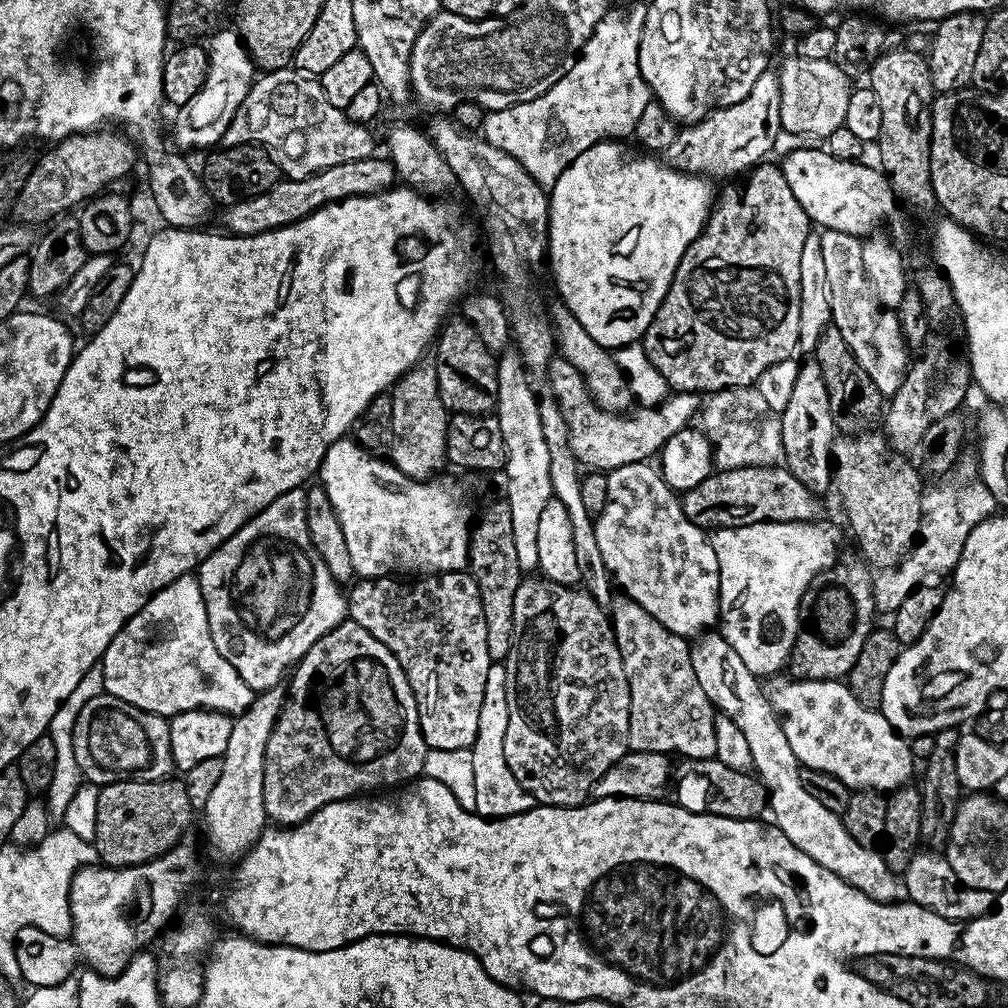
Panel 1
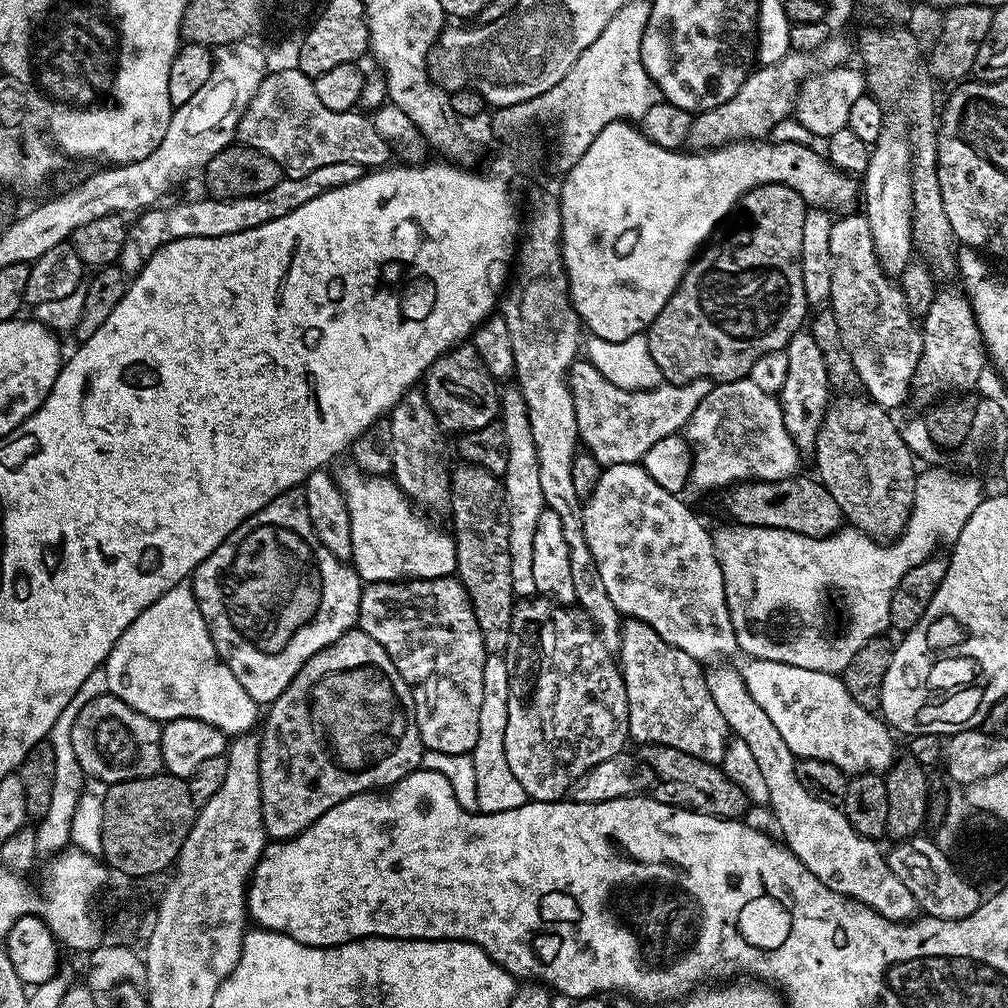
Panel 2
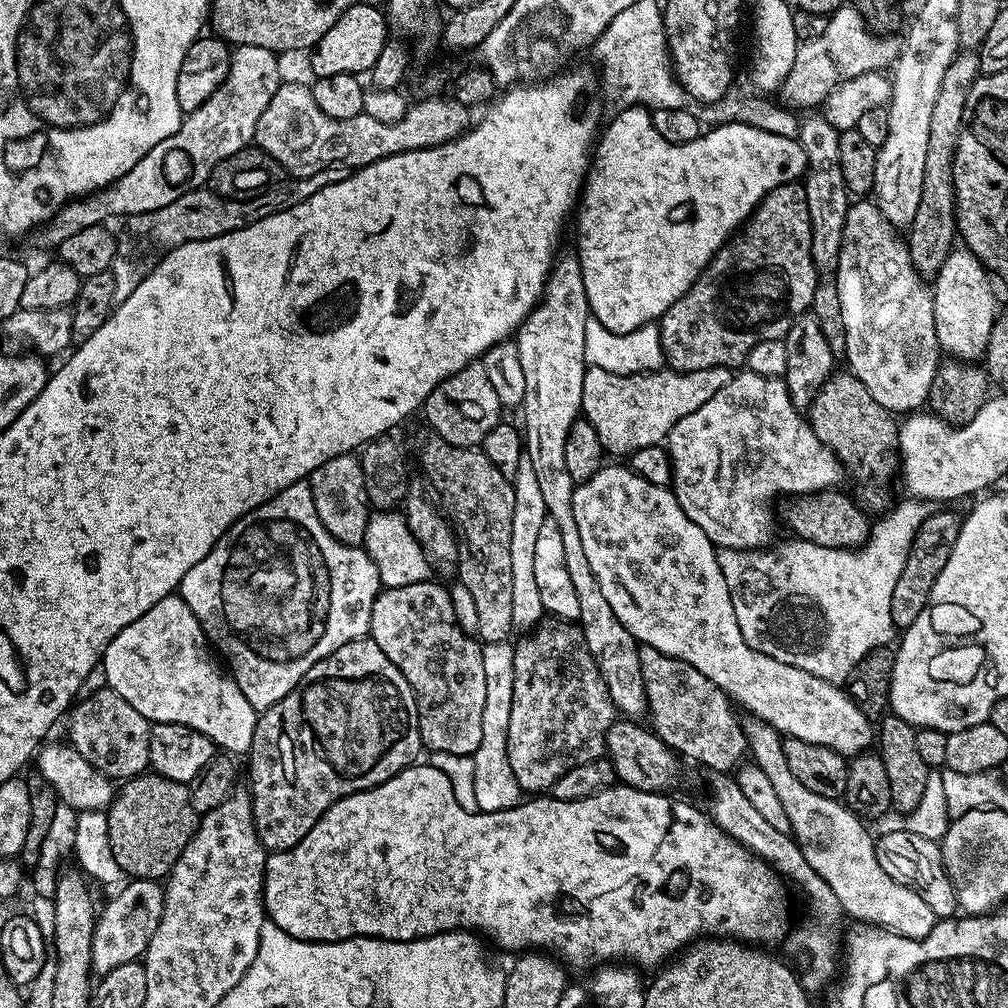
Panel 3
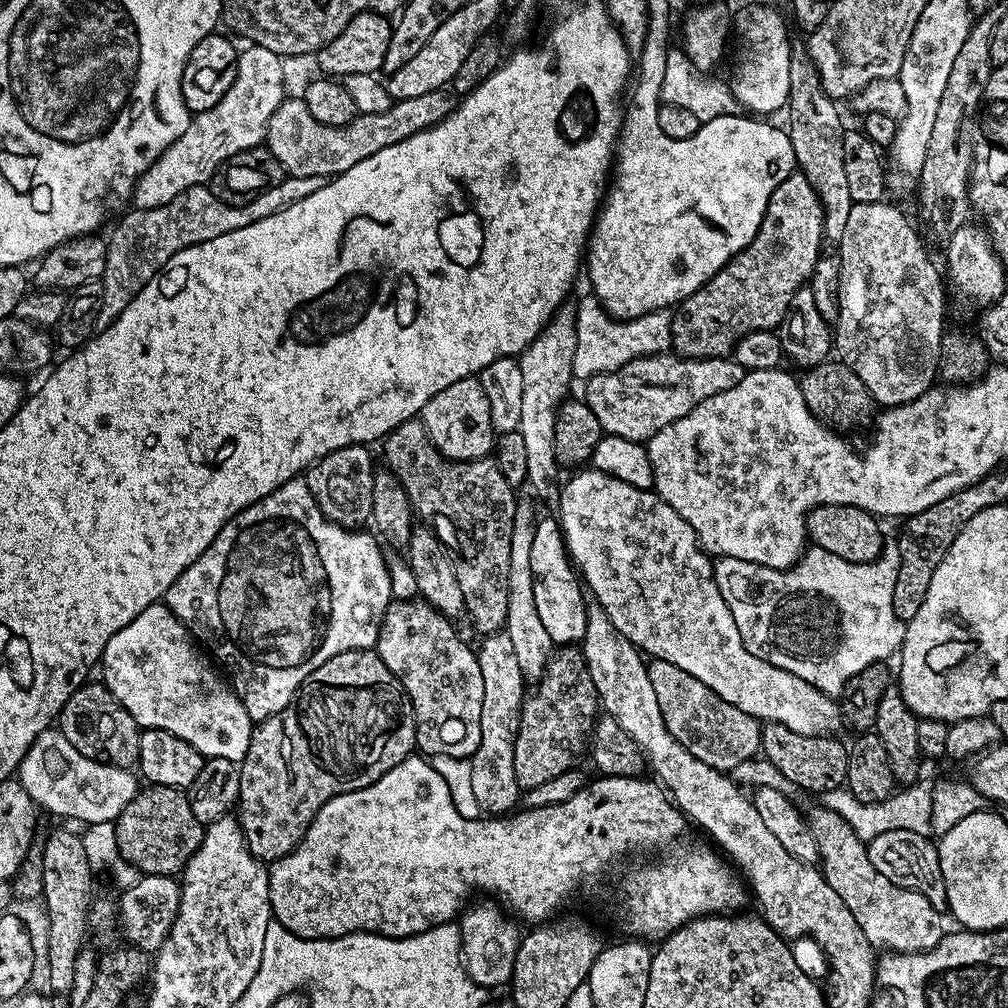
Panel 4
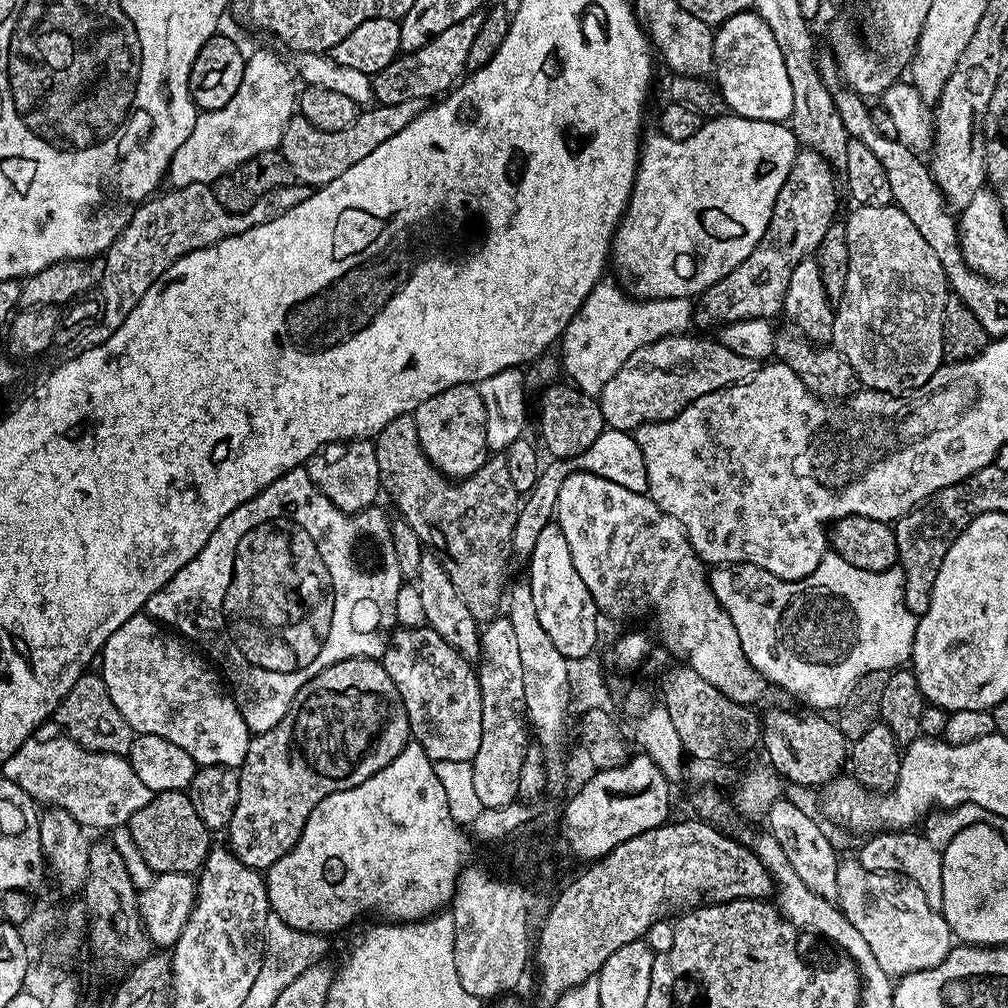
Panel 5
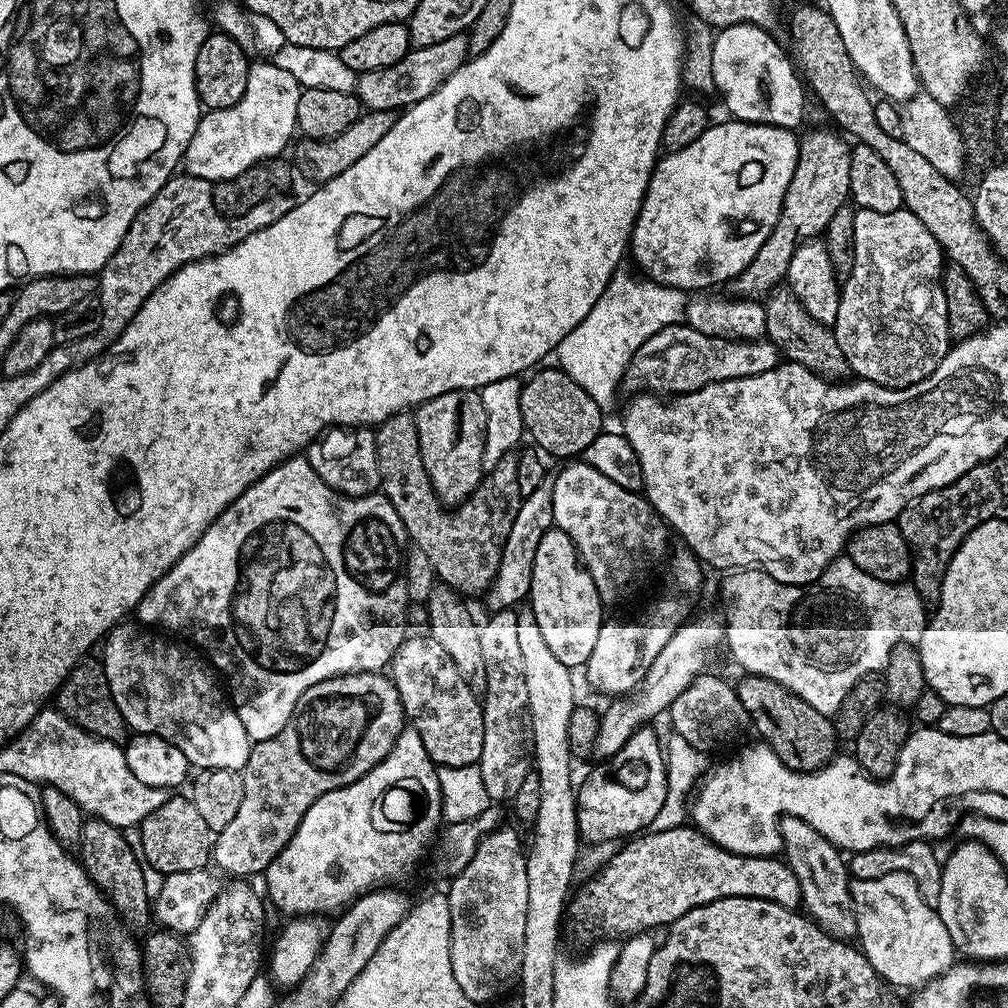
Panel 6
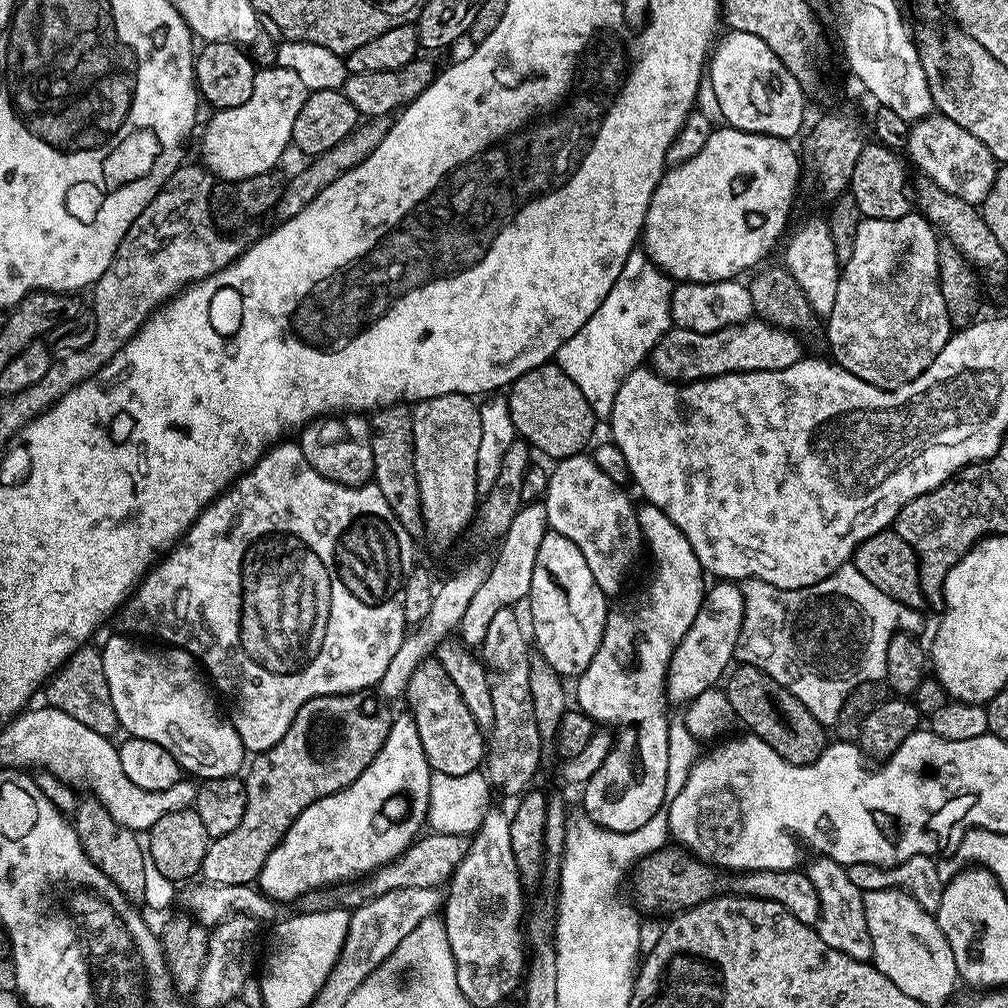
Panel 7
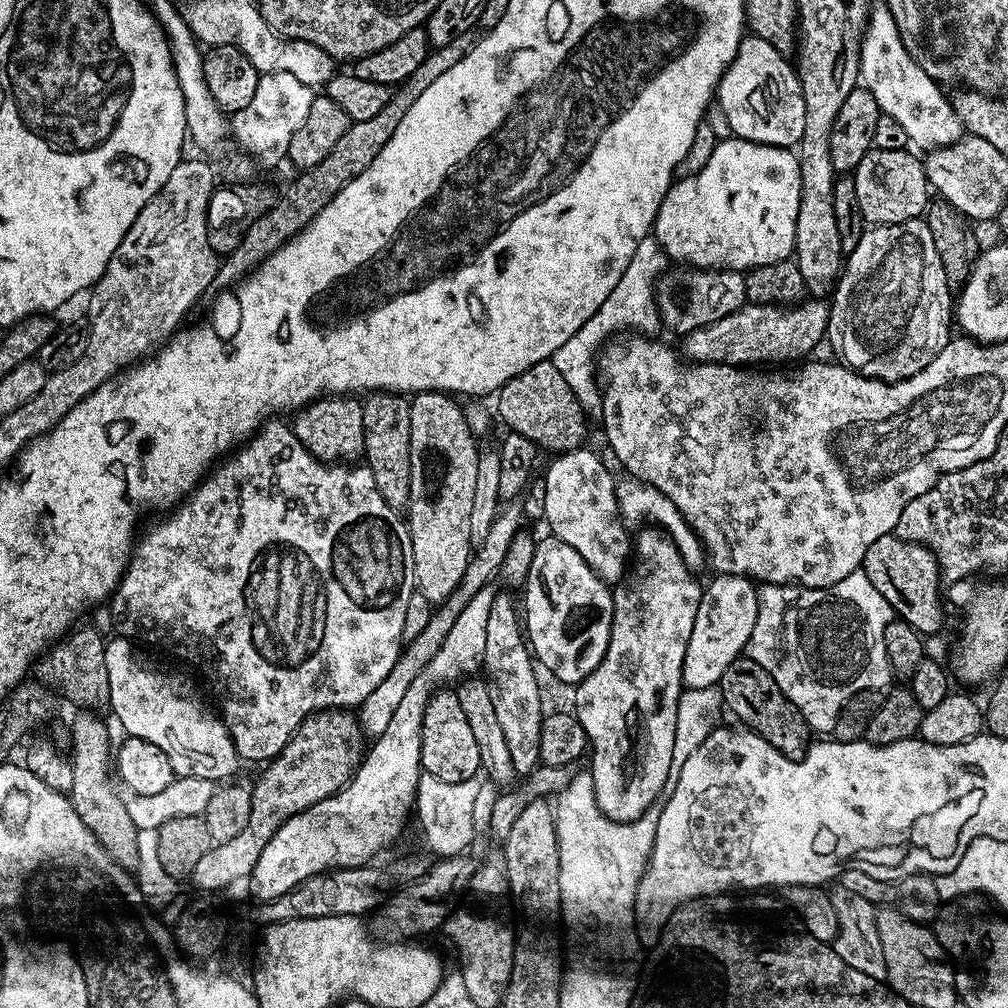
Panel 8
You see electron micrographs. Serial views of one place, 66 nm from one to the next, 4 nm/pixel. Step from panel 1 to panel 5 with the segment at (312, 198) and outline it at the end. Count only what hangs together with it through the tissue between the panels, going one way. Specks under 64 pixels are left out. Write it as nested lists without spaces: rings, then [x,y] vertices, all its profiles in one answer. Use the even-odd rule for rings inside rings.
[[[299,182],[287,184],[266,194],[258,210],[250,212],[228,212],[207,184],[191,184],[167,191],[161,191],[145,200],[136,209],[128,225],[122,229],[120,237],[108,247],[103,257],[104,276],[98,285],[98,295],[104,309],[100,315],[100,323],[80,336],[79,351],[85,352],[106,342],[106,338],[110,338],[110,334],[114,334],[114,330],[118,330],[118,326],[126,322],[130,310],[134,310],[134,306],[142,302],[142,294],[146,294],[152,283],[169,266],[178,262],[178,258],[231,236],[240,236],[264,219],[273,220],[286,214],[286,210],[298,206],[298,202],[310,198],[313,189]]]

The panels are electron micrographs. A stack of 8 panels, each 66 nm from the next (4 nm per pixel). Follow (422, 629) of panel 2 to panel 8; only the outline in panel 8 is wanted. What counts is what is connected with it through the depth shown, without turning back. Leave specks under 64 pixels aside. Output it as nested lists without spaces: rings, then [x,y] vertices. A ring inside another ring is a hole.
[[[433,691],[428,700],[422,718],[420,766],[427,775],[442,778],[442,782],[466,782],[481,771],[477,743],[455,691]]]

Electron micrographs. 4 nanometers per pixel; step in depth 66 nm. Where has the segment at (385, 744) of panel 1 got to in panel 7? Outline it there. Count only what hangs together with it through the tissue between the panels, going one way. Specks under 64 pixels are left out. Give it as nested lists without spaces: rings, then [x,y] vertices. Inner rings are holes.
[[[367,691],[347,692],[341,696],[319,696],[318,698],[310,698],[310,702],[306,702],[306,706],[302,706],[302,710],[298,710],[298,714],[294,714],[294,722],[290,722],[290,730],[286,730],[286,734],[282,734],[282,738],[279,742],[274,746],[270,746],[270,750],[251,757],[250,763],[246,768],[248,776],[245,775],[243,777],[244,785],[246,786],[246,814],[242,814],[242,822],[238,822],[238,826],[234,826],[234,830],[230,830],[230,834],[222,834],[211,841],[209,848],[206,850],[206,856],[202,859],[199,875],[203,877],[207,883],[221,884],[222,886],[238,886],[239,884],[251,885],[253,882],[259,881],[262,866],[266,866],[266,858],[272,853],[274,846],[278,846],[278,842],[282,842],[286,830],[290,830],[290,826],[294,826],[298,814],[302,814],[302,810],[306,810],[306,806],[310,806],[314,802],[326,798],[346,786],[350,786],[350,782],[354,782],[354,778],[358,778],[358,774],[362,774],[362,770],[366,770],[366,766],[370,766],[370,762],[376,757],[378,750],[382,750],[382,746],[386,742],[390,716],[389,713],[386,714],[380,709],[380,705],[382,705],[381,701],[377,699],[375,695],[369,694]]]

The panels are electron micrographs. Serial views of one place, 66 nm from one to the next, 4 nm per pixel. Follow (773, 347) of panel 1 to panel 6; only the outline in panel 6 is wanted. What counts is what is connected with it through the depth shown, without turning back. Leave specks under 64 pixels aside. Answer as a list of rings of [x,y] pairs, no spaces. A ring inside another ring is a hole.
[[[808,132],[799,137],[798,162],[794,166],[794,178],[790,178],[778,222],[770,238],[762,242],[762,250],[758,250],[746,270],[742,270],[731,281],[730,288],[736,291],[733,293],[737,297],[755,301],[767,297],[787,277],[794,250],[809,240],[817,239],[830,218],[834,218],[834,214],[838,214],[838,210],[849,203],[852,149],[843,135],[832,132]]]

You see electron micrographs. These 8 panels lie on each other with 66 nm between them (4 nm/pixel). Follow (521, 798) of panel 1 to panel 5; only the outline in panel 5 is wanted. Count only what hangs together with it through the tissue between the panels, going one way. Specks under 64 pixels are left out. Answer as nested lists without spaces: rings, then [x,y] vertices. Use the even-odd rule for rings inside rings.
[[[500,614],[496,619],[487,621],[479,637],[482,742],[478,742],[478,754],[470,763],[474,770],[474,790],[478,794],[478,802],[482,802],[484,808],[497,808],[514,802],[520,796],[518,778],[522,778],[522,762],[530,747],[526,686],[522,682],[522,662],[518,659],[514,626],[507,615]]]

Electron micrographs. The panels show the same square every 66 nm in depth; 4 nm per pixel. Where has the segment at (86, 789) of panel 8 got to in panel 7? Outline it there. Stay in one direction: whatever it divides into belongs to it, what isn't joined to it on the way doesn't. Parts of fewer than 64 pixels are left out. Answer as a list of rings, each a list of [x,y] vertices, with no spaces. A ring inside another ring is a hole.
[[[95,798],[87,799],[77,803],[74,813],[74,831],[80,839],[81,850],[94,866],[98,866],[98,870],[102,870],[102,874],[110,878],[110,882],[114,882],[114,886],[118,886],[118,890],[122,890],[127,900],[143,901],[146,851],[138,846],[137,833],[116,822]]]

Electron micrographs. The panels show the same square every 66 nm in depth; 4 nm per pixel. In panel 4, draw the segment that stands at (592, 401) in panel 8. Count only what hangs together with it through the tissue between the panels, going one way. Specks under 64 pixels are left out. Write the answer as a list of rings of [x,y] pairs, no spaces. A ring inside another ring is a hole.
[[[587,294],[575,305],[576,349],[573,373],[587,378],[597,372],[614,372],[624,364],[643,356],[659,356],[669,351],[672,342],[672,317],[668,310],[642,314],[633,320],[618,320],[609,316],[595,295]]]

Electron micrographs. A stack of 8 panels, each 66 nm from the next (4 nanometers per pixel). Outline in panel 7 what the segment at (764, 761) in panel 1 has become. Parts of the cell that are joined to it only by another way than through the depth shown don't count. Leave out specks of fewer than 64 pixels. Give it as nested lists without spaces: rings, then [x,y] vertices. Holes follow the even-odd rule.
[[[898,888],[864,893],[866,926],[870,926],[872,960],[876,968],[902,994],[910,994],[925,1006],[940,1004],[958,985],[958,973],[950,942],[933,913],[927,912],[913,896]]]

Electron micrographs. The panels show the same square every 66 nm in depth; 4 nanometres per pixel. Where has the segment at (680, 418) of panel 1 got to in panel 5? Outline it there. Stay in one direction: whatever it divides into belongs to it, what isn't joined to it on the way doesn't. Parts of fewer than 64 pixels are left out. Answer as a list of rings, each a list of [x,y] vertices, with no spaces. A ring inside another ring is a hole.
[[[692,335],[667,336],[652,344],[642,346],[642,350],[634,350],[634,354],[626,358],[624,365],[614,374],[614,378],[610,378],[606,386],[602,386],[598,397],[602,418],[607,427],[631,433],[641,424],[653,424],[655,420],[674,418],[686,406],[690,406],[690,402],[706,394],[714,394],[714,390],[729,388],[754,378],[758,367],[757,361],[742,358],[742,354],[734,354],[734,350],[720,343],[719,339],[699,340],[698,337]]]

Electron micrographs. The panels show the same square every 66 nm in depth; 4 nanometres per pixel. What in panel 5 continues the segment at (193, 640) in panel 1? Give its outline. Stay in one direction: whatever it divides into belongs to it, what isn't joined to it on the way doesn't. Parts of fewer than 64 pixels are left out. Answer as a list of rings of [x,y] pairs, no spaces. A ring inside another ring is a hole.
[[[141,614],[122,622],[110,634],[103,660],[106,690],[133,733],[154,734],[182,746],[197,766],[221,764],[239,769],[250,739],[240,705],[226,691],[221,673],[189,641]]]

